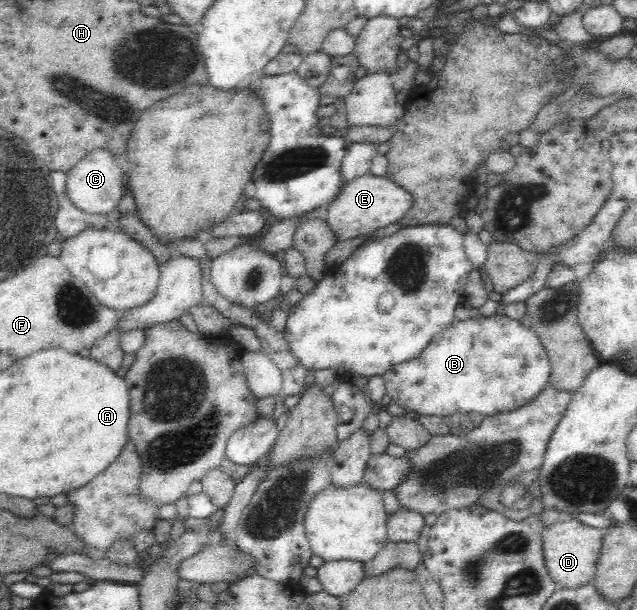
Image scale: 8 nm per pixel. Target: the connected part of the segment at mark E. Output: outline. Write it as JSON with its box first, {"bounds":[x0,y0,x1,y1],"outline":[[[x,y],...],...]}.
{"bounds":[323,173,413,243],"outline":[[[371,173],[350,181],[327,207],[323,220],[335,236],[335,243],[365,236],[376,229],[396,223],[413,206],[413,197],[385,176]]]}

